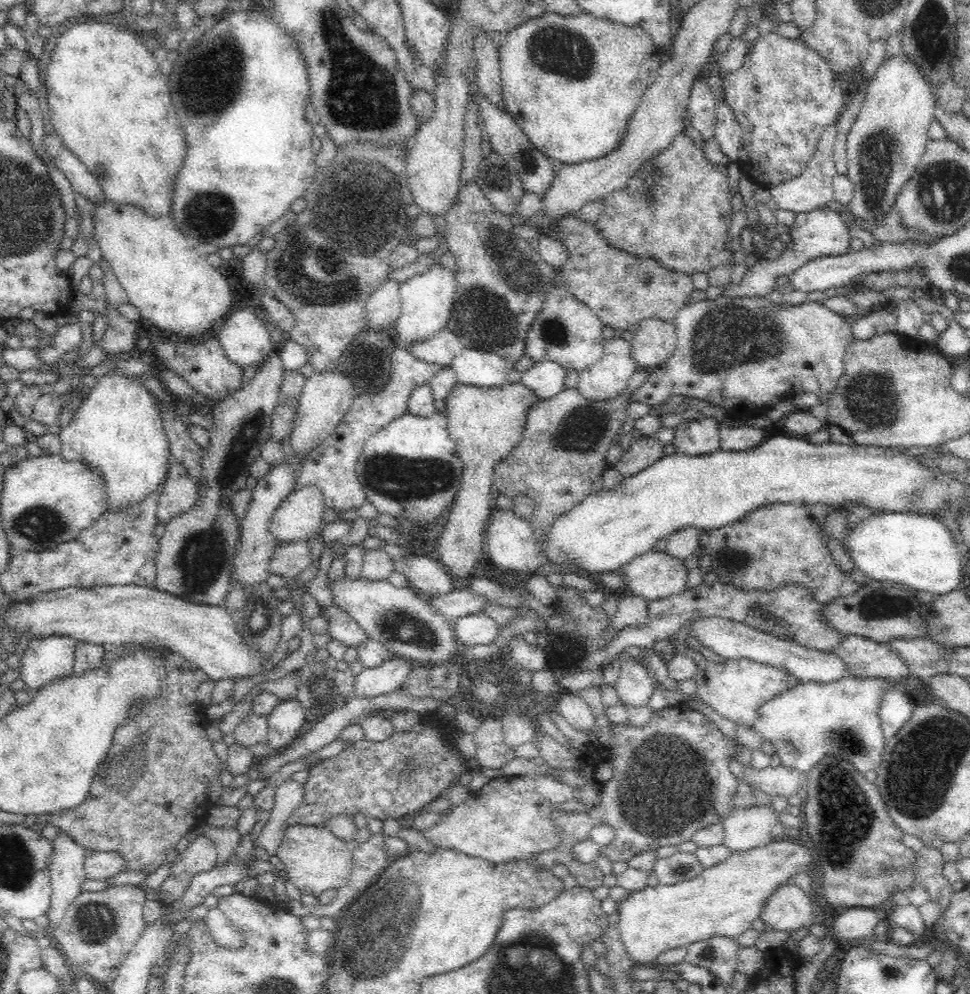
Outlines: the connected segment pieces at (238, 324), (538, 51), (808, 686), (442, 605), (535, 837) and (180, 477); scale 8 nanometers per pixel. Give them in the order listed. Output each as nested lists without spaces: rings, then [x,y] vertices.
[[[239,305],[232,308],[222,330],[217,335],[226,356],[238,366],[259,365],[275,353],[271,332],[266,320],[256,316],[252,307]]]
[[[584,12],[578,16],[544,13],[518,24],[499,47],[504,109],[547,158],[575,165],[602,158],[618,148],[659,62],[656,46],[642,27],[626,26]]]
[[[917,676],[903,679],[848,677],[830,684],[800,682],[794,688],[765,702],[753,729],[774,746],[780,765],[808,773],[827,755],[844,757],[860,773],[876,772],[882,762],[887,740],[883,733],[880,709],[890,691],[900,691],[918,704],[922,694],[931,697],[930,680]]]
[[[468,588],[463,590],[456,589],[450,594],[441,597],[428,597],[425,595],[424,597],[444,616],[456,621],[468,615],[485,613],[489,605],[499,604],[499,602],[491,602],[491,600],[483,596],[470,592]]]
[[[529,776],[509,777],[490,782],[480,793],[471,794],[466,803],[442,815],[433,828],[420,832],[434,846],[456,849],[497,865],[554,848],[560,842],[560,832],[551,820],[553,810],[554,807],[534,791]]]
[[[173,460],[167,479],[157,496],[157,521],[165,524],[190,510],[196,502],[196,486],[188,469],[180,461]]]

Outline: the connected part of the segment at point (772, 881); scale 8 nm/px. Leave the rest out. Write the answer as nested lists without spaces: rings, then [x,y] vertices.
[[[778,835],[770,844],[747,851],[737,851],[720,864],[705,868],[705,871],[694,880],[672,885],[659,884],[652,888],[648,886],[642,892],[630,893],[618,903],[617,913],[621,941],[632,964],[651,966],[663,952],[677,948],[686,949],[689,944],[714,935],[739,937],[742,932],[750,929],[751,924],[758,918],[762,902],[766,901],[779,885],[790,882],[796,874],[807,870],[812,864],[811,860],[810,850],[804,845]]]

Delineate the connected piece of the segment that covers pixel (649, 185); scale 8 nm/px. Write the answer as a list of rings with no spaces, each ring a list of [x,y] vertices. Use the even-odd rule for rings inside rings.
[[[684,132],[674,137],[672,144],[657,157],[646,163],[636,176],[629,180],[624,190],[606,197],[597,222],[597,231],[612,248],[619,248],[630,257],[654,260],[671,272],[687,276],[706,274],[720,265],[732,265],[734,251],[728,243],[729,228],[735,211],[728,182],[727,166],[716,166],[705,157],[702,147],[697,146]]]

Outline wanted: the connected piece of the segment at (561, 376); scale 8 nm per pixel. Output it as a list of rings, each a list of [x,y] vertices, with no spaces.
[[[542,361],[523,372],[521,383],[540,400],[552,400],[564,390],[567,372],[555,362]]]

